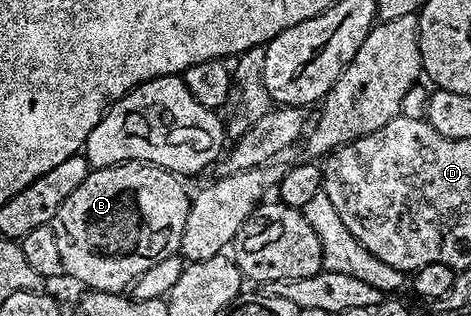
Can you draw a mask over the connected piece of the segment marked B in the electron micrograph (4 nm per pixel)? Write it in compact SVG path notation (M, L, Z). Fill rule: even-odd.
M121 162L118 166L108 166L102 170L90 169L87 180L83 180L83 184L79 184L79 188L75 188L75 192L71 192L71 196L67 196L67 200L63 200L63 208L59 208L59 212L51 223L55 236L59 240L59 253L63 256L65 274L73 277L77 282L82 282L82 287L120 294L128 291L132 287L133 281L139 276L143 276L143 272L147 272L147 268L159 264L159 260L164 260L166 256L178 253L181 249L183 228L187 224L191 201L191 194L185 191L185 186L181 182L184 181L172 170L165 170L162 166L152 166L150 162Z

